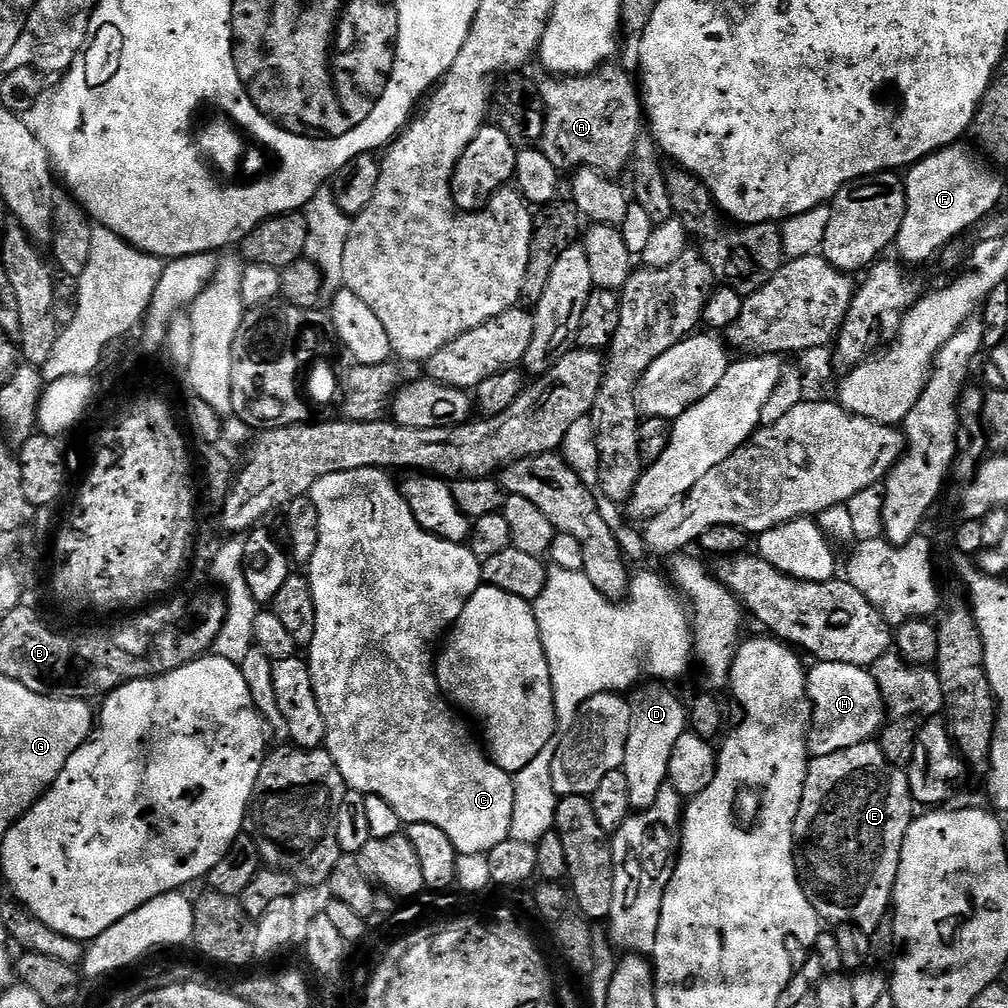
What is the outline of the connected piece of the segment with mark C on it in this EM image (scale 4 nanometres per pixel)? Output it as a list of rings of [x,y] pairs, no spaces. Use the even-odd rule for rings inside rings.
[[[383,468],[326,474],[326,478],[318,478],[314,482],[310,493],[314,506],[318,506],[318,550],[316,559],[306,565],[306,575],[314,594],[316,611],[316,633],[312,645],[306,650],[306,659],[314,682],[314,694],[318,698],[324,719],[324,744],[326,751],[334,758],[345,785],[351,791],[363,792],[365,796],[386,798],[386,802],[394,806],[398,818],[405,825],[431,822],[432,825],[440,827],[450,838],[450,842],[454,842],[460,854],[487,854],[494,850],[494,846],[498,846],[498,842],[510,837],[510,822],[514,818],[514,776],[513,773],[498,767],[486,755],[485,749],[472,741],[472,736],[464,729],[463,722],[455,716],[457,713],[453,705],[441,692],[436,677],[438,645],[462,614],[466,602],[470,602],[470,598],[482,586],[482,562],[474,555],[471,547],[439,540],[434,534],[422,530],[404,500],[404,493],[398,487],[397,481],[395,484],[388,476],[391,475]]]

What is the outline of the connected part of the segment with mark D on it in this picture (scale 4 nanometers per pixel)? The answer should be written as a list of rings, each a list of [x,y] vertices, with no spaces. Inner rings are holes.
[[[641,683],[630,696],[632,717],[630,734],[626,738],[626,758],[622,770],[630,786],[630,806],[634,810],[654,806],[654,798],[658,798],[660,791],[666,787],[674,742],[678,742],[678,738],[682,738],[682,734],[689,727],[689,713],[686,711],[685,702],[683,704],[668,689],[671,687],[667,683],[648,683],[652,684]]]

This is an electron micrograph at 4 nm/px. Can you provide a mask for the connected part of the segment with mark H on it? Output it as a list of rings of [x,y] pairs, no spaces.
[[[816,662],[811,665],[812,669],[807,669],[806,675],[808,678],[808,699],[810,701],[810,727],[808,729],[808,750],[813,757],[825,756],[826,754],[834,754],[838,750],[846,750],[846,746],[858,746],[865,742],[871,741],[873,737],[880,732],[882,725],[885,723],[884,712],[886,713],[886,705],[880,688],[876,684],[876,679],[873,678],[871,671],[868,668],[859,668],[853,664],[843,664],[842,662]]]

